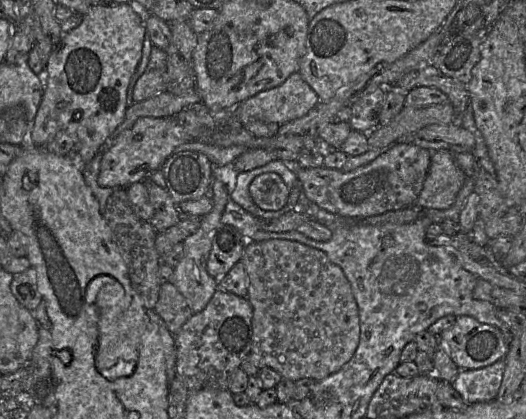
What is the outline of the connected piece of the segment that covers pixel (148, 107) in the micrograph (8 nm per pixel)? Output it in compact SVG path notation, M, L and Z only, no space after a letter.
M197 90L194 93L184 93L183 95L164 91L145 100L134 102L127 108L123 122L109 136L101 152L111 147L118 135L131 128L139 118L175 116L181 110L198 105L200 102L201 98Z

